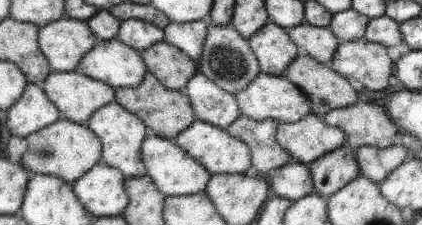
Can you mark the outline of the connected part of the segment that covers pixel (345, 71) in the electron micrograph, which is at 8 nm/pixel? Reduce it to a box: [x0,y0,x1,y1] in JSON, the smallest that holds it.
[328,38,393,91]

